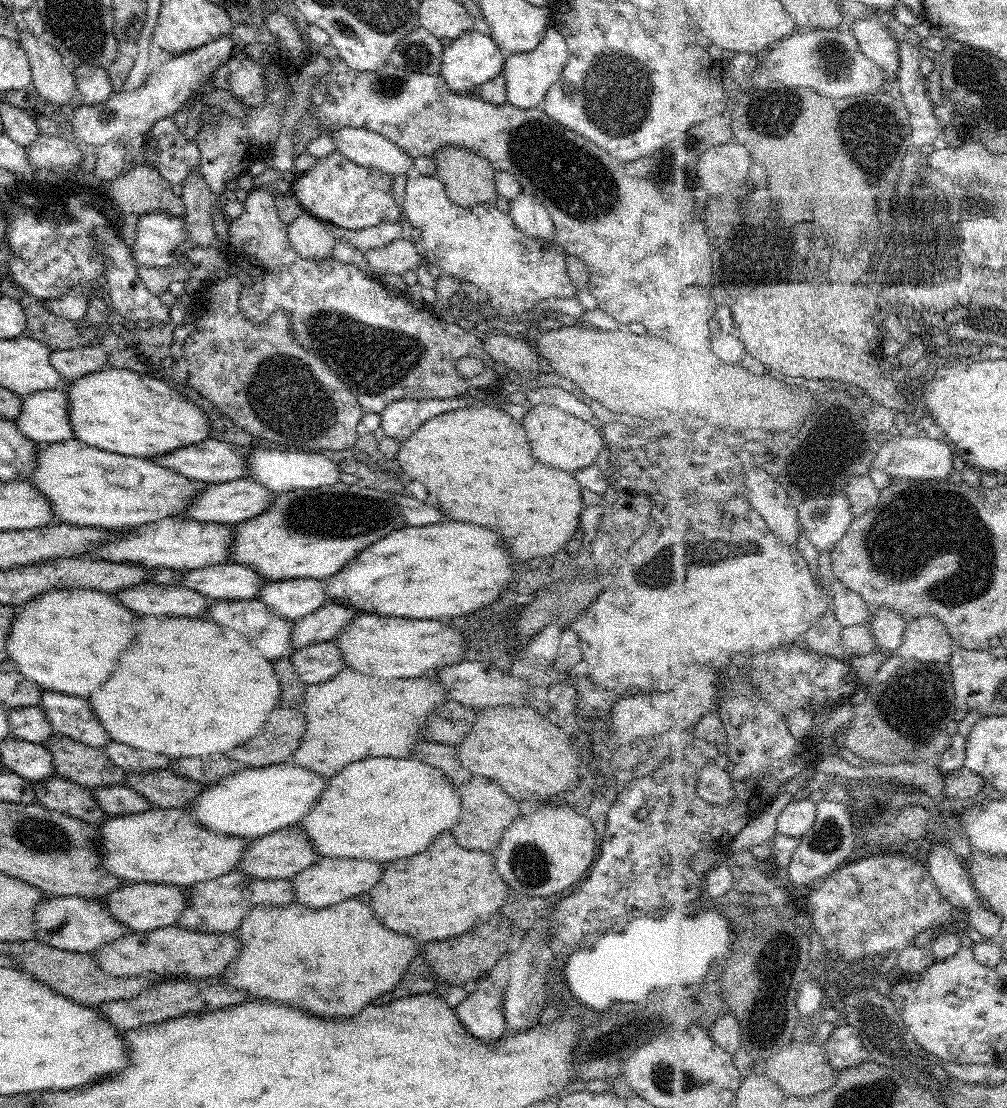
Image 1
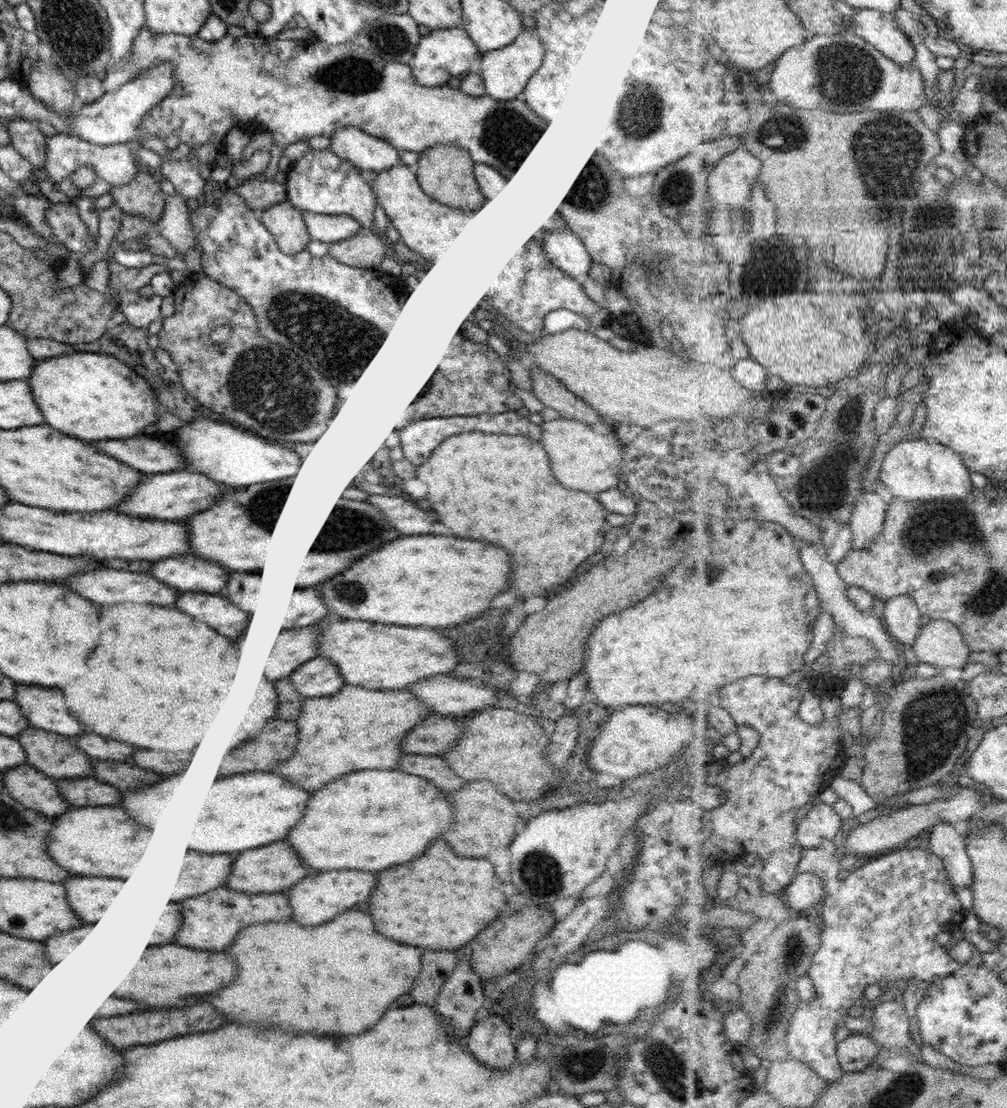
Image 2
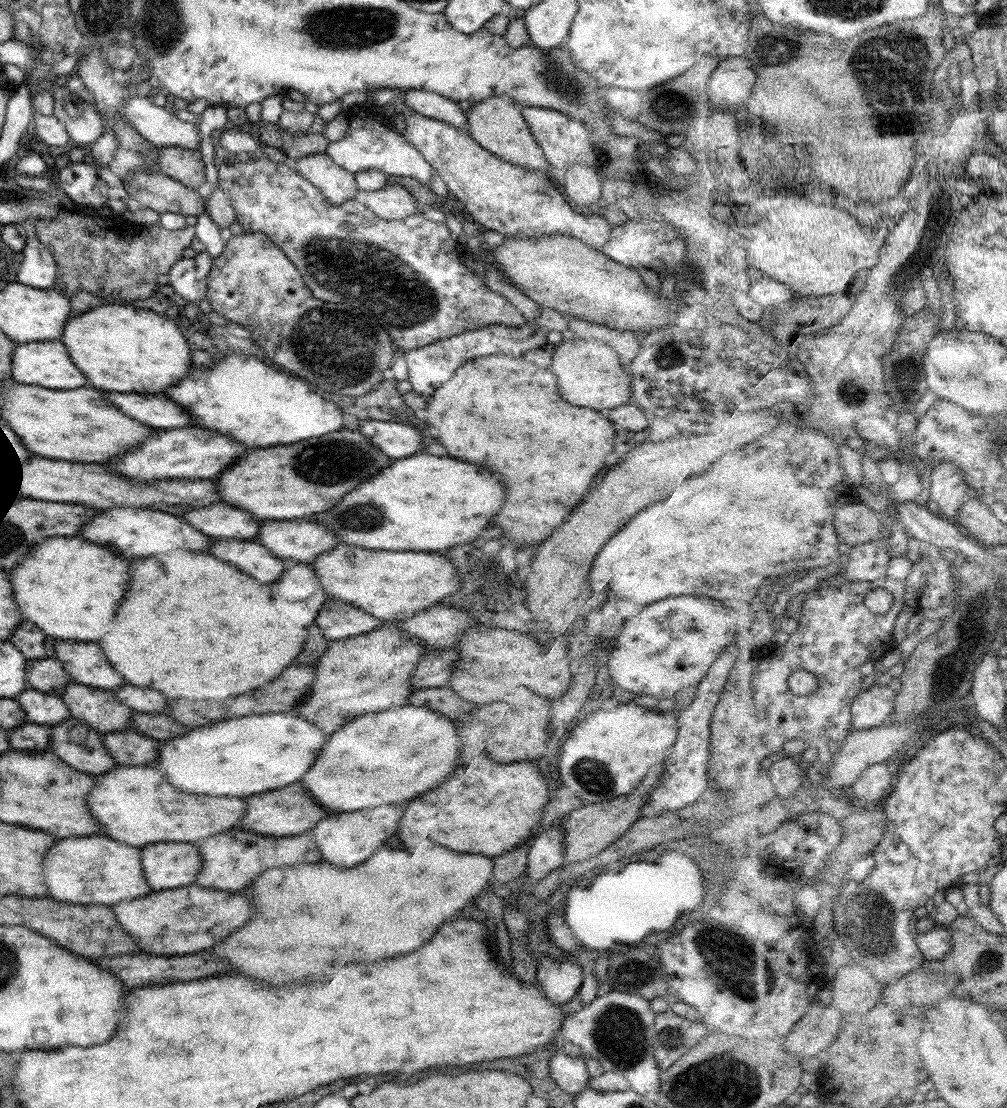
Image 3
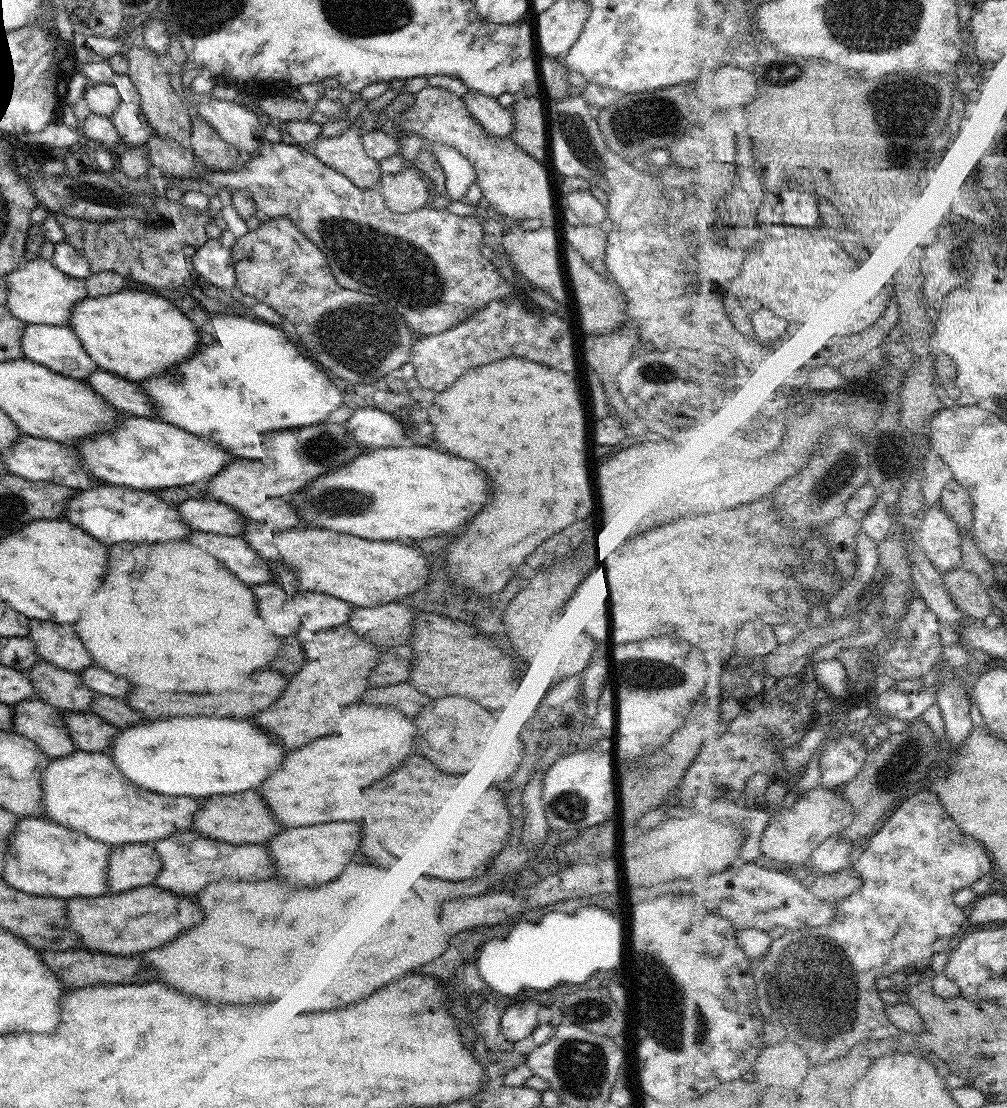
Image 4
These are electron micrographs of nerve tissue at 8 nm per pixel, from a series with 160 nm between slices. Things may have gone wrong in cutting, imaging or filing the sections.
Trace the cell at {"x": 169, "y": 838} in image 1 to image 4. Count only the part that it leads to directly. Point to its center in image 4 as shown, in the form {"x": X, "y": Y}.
{"x": 86, "y": 792}

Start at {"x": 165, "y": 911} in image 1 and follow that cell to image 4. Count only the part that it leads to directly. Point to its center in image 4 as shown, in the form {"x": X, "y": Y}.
{"x": 132, "y": 867}

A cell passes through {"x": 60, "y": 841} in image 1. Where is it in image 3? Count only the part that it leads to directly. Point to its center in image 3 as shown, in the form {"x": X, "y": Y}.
{"x": 37, "y": 791}

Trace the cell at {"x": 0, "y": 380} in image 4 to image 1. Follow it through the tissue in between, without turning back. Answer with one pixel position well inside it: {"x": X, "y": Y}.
{"x": 89, "y": 487}

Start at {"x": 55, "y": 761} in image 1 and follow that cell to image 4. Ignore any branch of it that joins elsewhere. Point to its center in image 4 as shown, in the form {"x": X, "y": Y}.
{"x": 63, "y": 690}

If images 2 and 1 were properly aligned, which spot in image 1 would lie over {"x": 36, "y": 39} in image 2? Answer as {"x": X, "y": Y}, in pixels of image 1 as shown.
{"x": 44, "y": 43}

